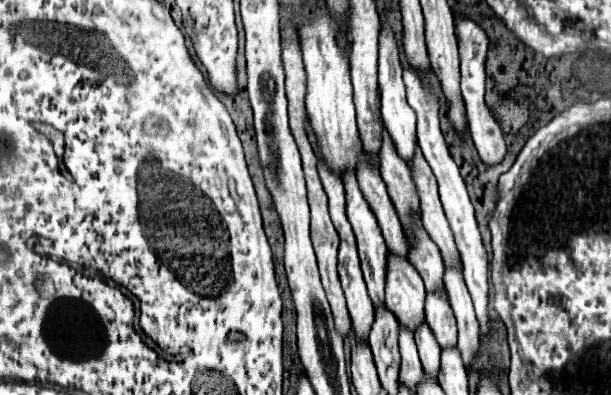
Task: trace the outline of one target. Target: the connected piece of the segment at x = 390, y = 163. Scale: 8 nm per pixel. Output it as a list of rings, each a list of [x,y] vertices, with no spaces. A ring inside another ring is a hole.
[[[383,126],[383,144],[379,148],[379,168],[383,182],[387,184],[387,192],[395,204],[395,210],[401,222],[407,224],[407,212],[419,214],[419,198],[415,194],[409,166],[395,152],[395,144],[391,144],[391,136],[387,136],[385,126]]]

